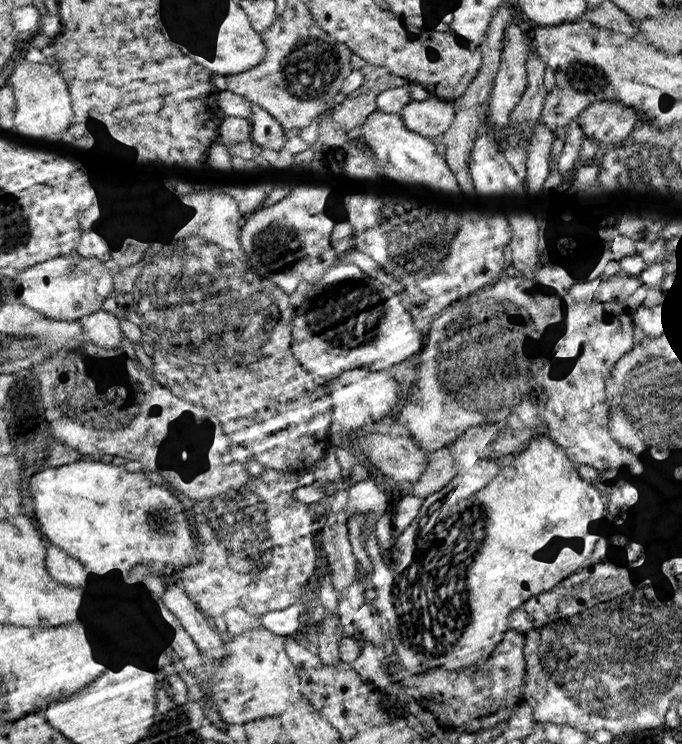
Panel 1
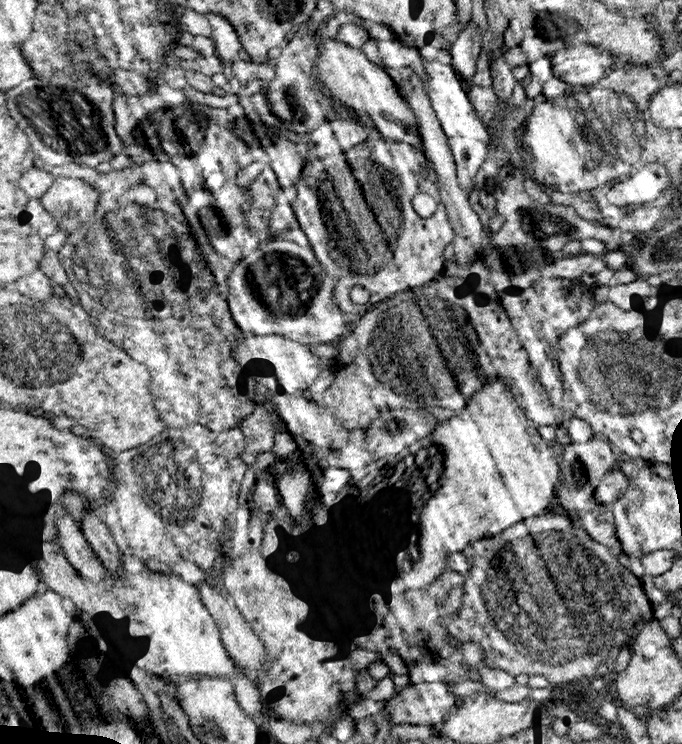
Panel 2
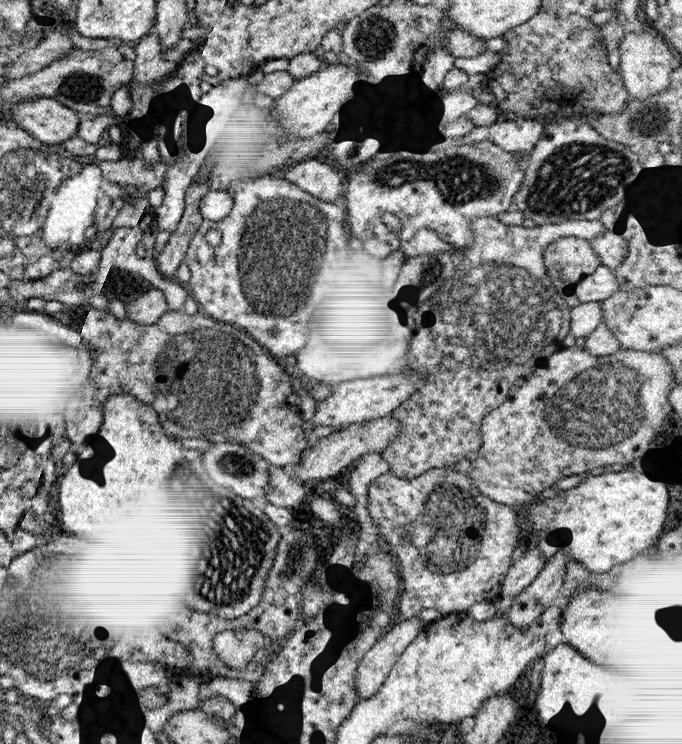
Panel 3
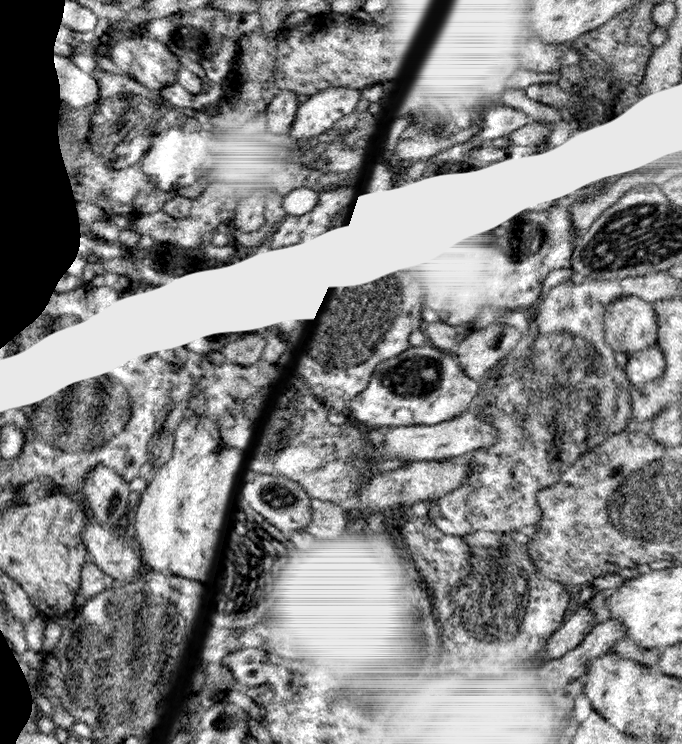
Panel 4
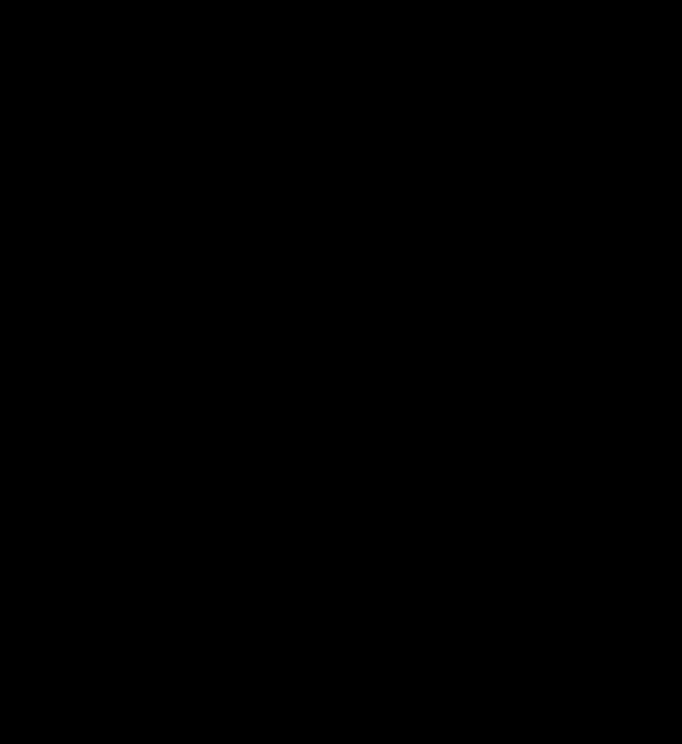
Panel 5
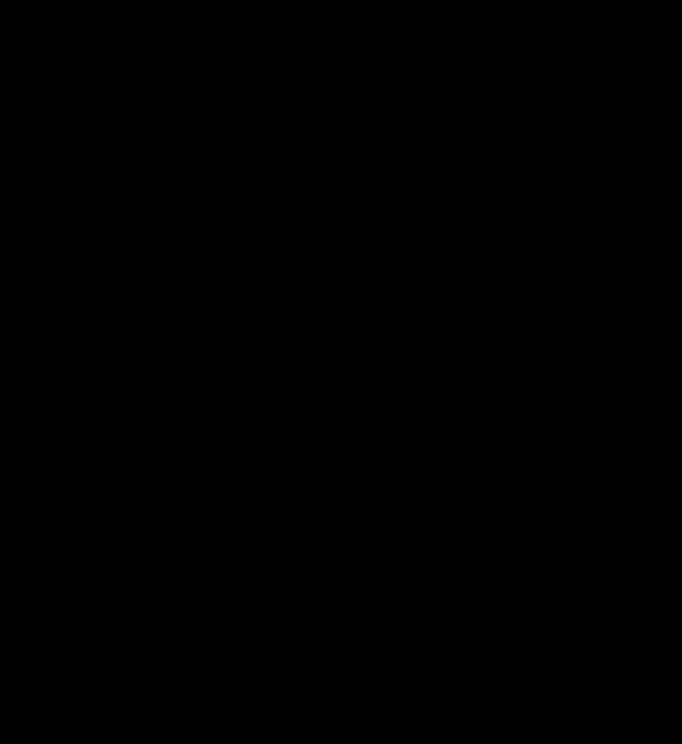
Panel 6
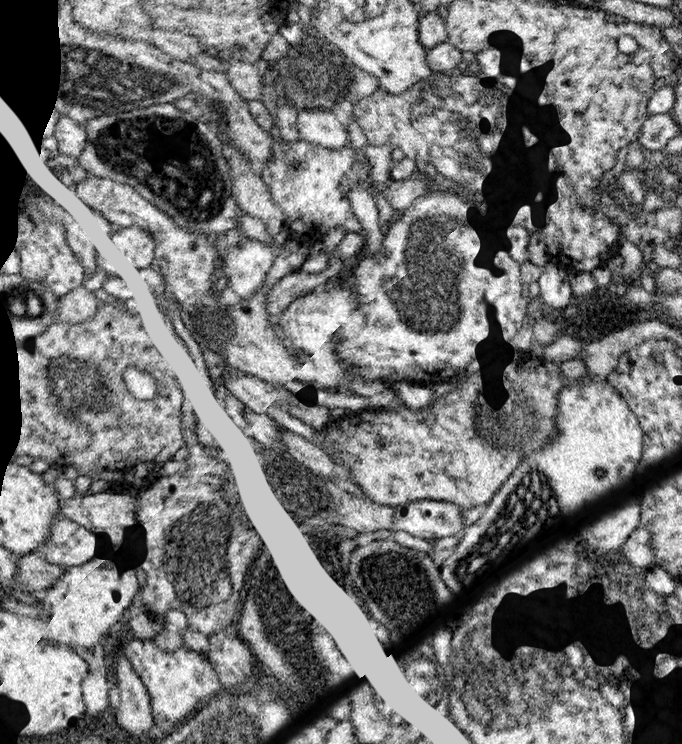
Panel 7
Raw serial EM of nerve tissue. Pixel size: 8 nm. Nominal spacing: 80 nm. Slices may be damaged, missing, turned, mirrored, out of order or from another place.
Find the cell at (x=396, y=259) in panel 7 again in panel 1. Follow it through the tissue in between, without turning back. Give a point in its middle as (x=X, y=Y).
(x=416, y=213)

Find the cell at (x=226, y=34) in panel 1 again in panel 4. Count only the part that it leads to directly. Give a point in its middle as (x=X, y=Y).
(x=590, y=0)

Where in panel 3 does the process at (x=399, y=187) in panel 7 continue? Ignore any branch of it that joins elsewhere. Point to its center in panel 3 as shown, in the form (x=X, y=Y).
(x=314, y=176)

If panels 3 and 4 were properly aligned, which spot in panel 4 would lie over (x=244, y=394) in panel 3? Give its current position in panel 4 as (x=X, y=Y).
(x=284, y=427)

